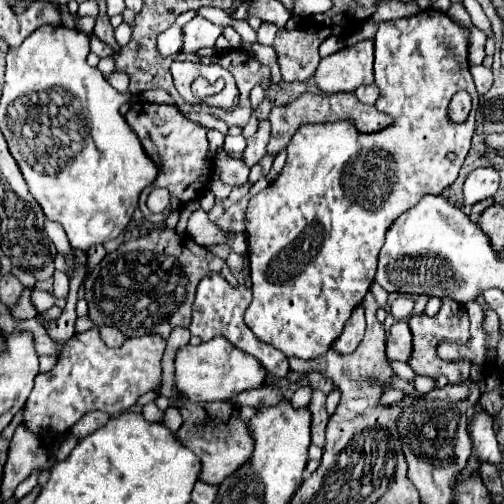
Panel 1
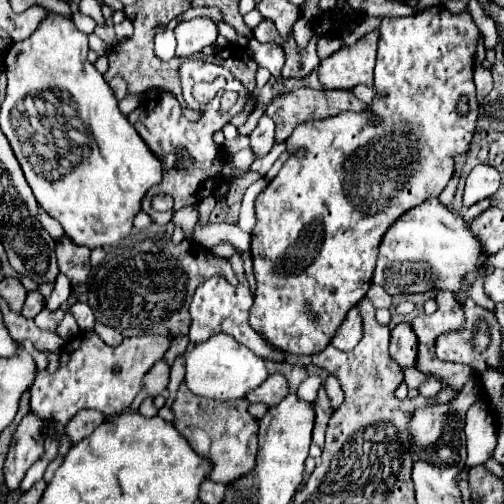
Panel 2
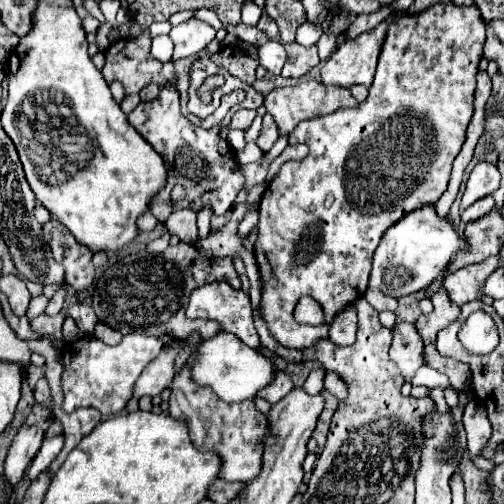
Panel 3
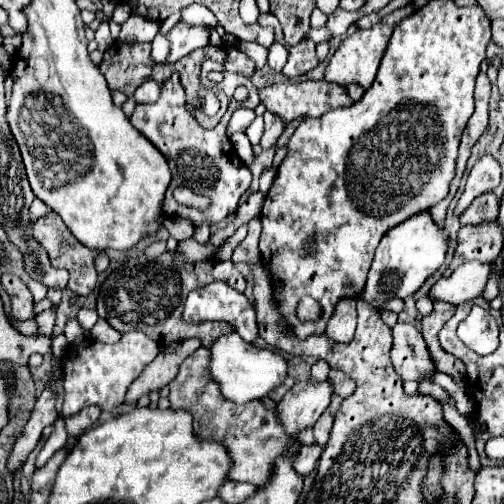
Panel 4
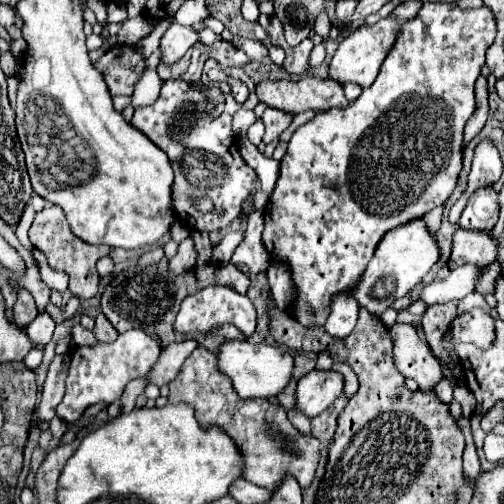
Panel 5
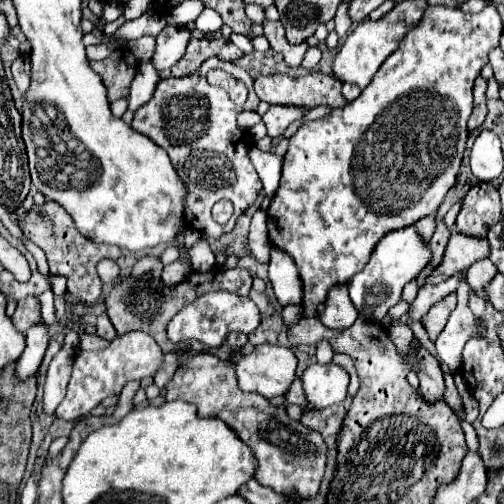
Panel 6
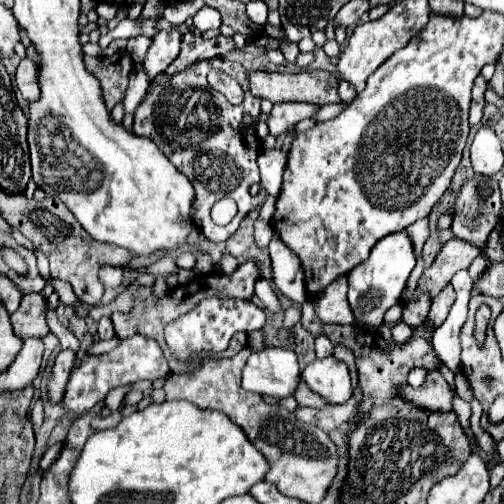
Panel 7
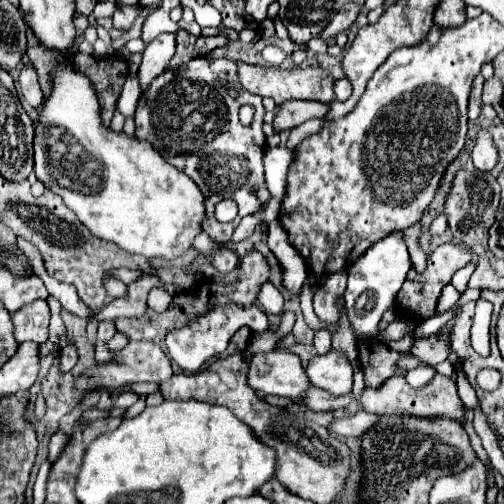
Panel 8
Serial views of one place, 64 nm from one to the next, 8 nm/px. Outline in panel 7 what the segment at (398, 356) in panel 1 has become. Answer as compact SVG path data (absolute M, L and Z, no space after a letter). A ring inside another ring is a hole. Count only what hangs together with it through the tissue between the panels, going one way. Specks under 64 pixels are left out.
M398 322L396 326L392 326L392 338L396 342L406 342L410 334L412 334L412 328L406 322ZM430 370L426 382L420 388L412 388L408 384L398 386L398 396L406 402L412 402L414 406L430 412L450 412L454 390L450 384L442 378L442 374L436 370Z

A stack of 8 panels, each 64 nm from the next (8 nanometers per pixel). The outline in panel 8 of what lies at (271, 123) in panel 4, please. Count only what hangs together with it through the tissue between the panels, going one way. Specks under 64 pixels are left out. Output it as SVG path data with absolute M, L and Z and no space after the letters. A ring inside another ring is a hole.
M292 100L292 102L280 106L280 112L274 120L274 128L276 130L296 128L298 124L302 124L310 118L326 118L328 110L330 110L330 104L312 102L312 100Z

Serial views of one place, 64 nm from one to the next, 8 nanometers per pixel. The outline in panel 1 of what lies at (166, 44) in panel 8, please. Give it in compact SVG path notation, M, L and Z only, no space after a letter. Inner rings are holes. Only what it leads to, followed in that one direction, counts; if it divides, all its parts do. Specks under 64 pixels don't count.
M196 16L182 28L184 44L182 44L180 52L190 54L190 52L196 52L204 46L214 46L214 42L218 40L220 34L222 34L222 26L216 26L216 24L208 22L206 18Z

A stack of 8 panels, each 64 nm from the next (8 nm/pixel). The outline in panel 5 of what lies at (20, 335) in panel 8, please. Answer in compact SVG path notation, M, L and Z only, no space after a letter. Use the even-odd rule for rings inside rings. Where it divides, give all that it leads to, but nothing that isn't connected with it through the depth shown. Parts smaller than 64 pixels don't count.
M18 290L18 300L14 304L14 324L16 326L28 326L38 316L36 302L26 290Z

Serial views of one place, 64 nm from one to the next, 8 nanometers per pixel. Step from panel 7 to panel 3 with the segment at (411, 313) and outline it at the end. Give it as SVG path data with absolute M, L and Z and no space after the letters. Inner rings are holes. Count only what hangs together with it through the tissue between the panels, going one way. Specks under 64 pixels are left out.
M498 256L496 258L488 258L480 264L468 264L452 274L448 274L442 280L442 288L448 290L448 298L462 306L466 302L478 300L484 294L484 282L486 278L496 270L498 266Z

